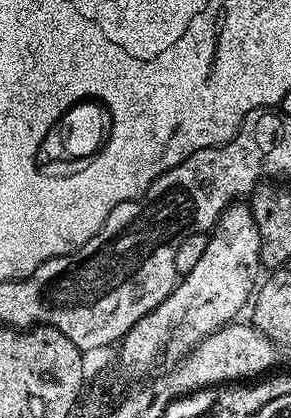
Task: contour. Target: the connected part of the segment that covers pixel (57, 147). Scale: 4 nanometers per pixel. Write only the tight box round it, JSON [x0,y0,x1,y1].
[33,92,117,180]

